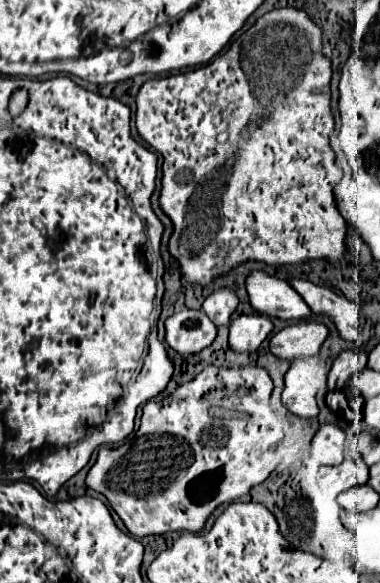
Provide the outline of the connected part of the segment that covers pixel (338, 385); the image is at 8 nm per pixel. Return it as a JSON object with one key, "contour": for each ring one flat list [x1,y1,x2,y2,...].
{"contour":[[344,350,332,362,332,370,328,374,328,390,342,390,348,384,348,380,362,368,364,366,358,350]]}

